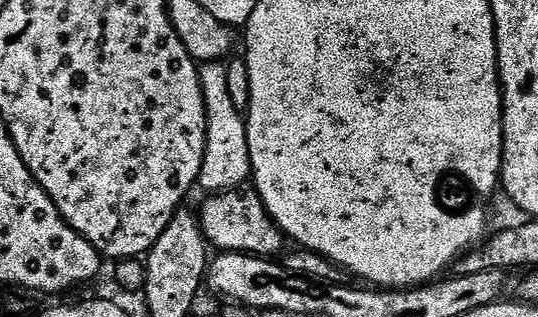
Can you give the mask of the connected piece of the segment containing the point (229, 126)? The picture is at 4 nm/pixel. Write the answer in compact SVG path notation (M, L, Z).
M222 62L203 63L198 69L198 77L206 107L206 153L198 175L198 184L206 194L227 192L233 188L243 187L252 176L246 118L244 113L236 108L231 95L228 94L226 64Z

